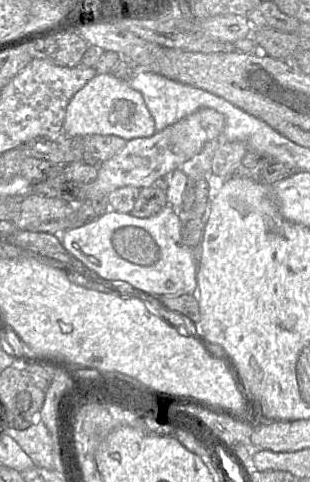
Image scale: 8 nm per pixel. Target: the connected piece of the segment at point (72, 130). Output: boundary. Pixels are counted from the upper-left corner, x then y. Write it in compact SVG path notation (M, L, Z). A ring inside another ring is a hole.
M97 74L71 99L67 106L63 133L72 138L88 135L114 135L126 141L150 137L156 132L153 117L142 94L127 81L112 74Z

